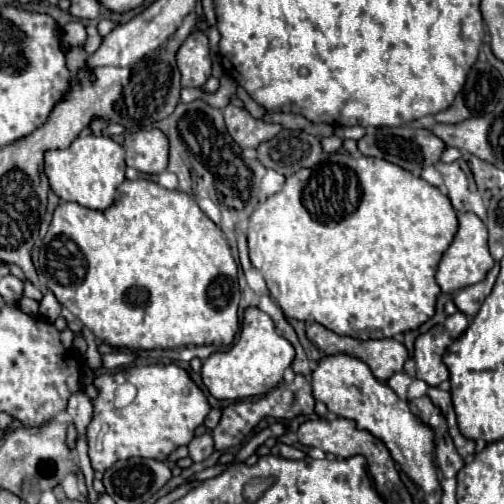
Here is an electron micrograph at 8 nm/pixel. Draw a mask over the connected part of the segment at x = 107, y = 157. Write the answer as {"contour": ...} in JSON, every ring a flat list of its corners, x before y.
{"contour":[[80,136,64,150,52,150,46,154,46,176,50,188,66,202,78,202,80,206,106,210,114,198,118,186,124,182,124,148,108,136]]}

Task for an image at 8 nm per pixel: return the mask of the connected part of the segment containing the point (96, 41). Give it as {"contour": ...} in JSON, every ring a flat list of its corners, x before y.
{"contour":[[88,25,86,31,88,38,83,48,88,54,92,54,99,48,103,37,99,35,95,26]]}

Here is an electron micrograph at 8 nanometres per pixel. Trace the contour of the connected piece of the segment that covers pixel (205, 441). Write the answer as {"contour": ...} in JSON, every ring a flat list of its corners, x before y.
{"contour":[[206,432,206,434,202,434,202,436,196,436,196,438,188,444,188,450,190,450,192,462,202,462,202,460,206,460,206,458,214,452,214,440,212,440,210,432]]}

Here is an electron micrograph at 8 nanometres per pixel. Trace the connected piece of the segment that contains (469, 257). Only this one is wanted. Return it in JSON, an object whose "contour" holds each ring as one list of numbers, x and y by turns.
{"contour":[[460,214,460,226,454,236,454,242,444,252,438,272,436,272,438,286,442,288,444,294,452,294,454,290,480,282,492,266,494,266,494,260,488,252,488,230,486,230,484,222,480,218,476,218,476,214]]}

